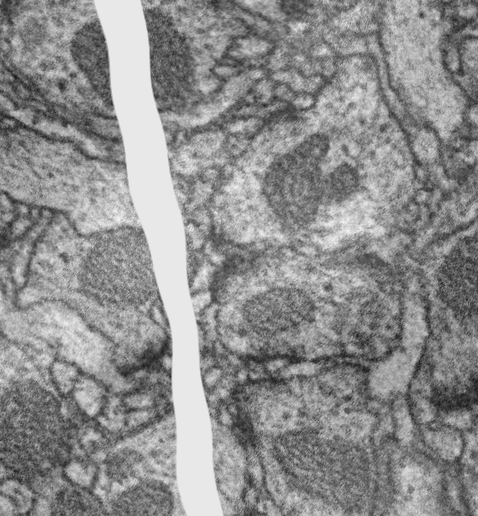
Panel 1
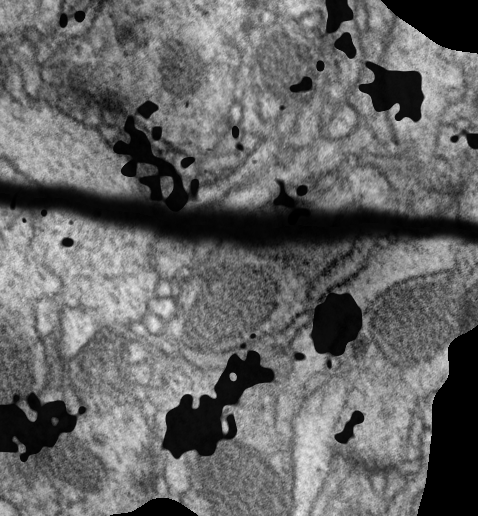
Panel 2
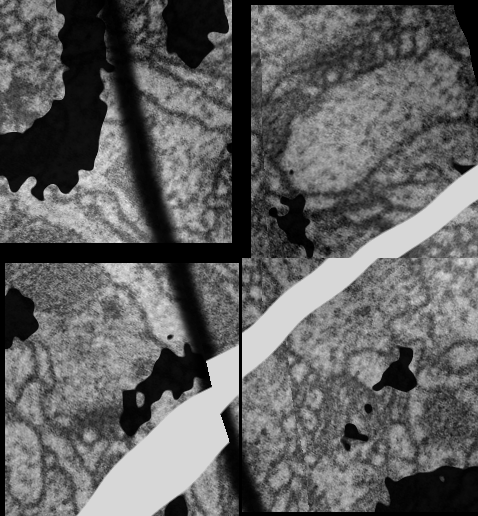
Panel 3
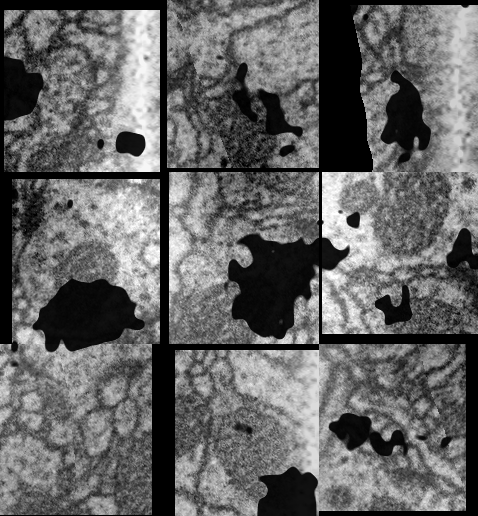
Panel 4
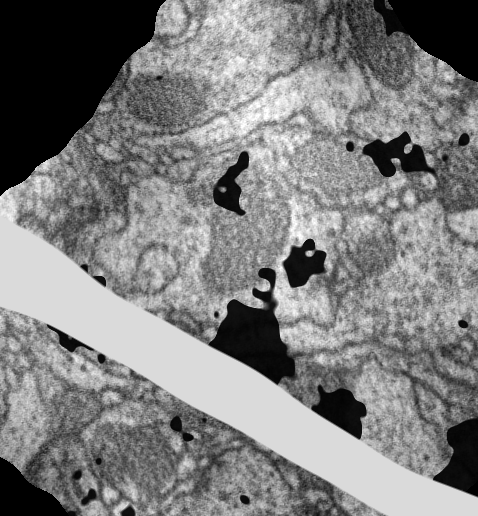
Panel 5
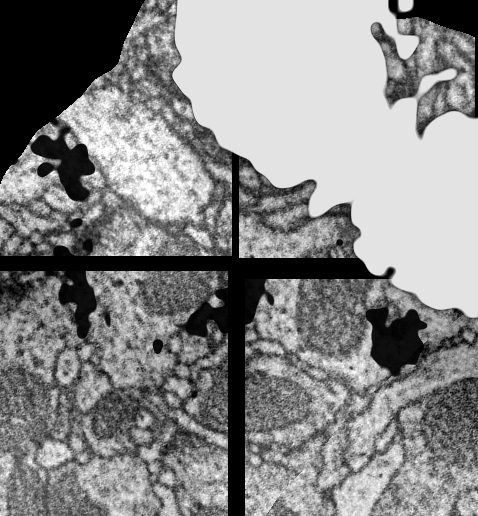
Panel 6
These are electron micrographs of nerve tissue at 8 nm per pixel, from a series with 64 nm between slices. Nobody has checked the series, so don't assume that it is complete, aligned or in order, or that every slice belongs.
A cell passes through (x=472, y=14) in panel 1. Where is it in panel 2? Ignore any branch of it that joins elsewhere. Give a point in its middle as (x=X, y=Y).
(x=460, y=109)

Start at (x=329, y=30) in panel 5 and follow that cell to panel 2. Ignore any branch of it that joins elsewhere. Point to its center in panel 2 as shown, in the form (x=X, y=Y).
(x=288, y=406)

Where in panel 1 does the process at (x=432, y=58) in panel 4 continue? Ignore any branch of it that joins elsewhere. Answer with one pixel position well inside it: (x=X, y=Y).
(x=476, y=281)

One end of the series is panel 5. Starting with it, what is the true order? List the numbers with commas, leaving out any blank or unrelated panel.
5, 3, 2, 6, 4, 1

